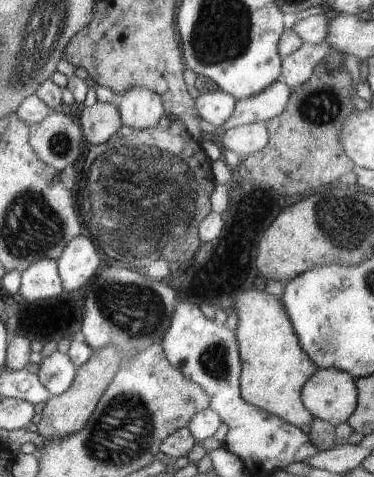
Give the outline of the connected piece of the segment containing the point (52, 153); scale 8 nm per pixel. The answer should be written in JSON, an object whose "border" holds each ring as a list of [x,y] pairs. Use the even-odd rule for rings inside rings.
{"border":[[[50,111],[39,122],[28,126],[28,145],[42,163],[59,172],[78,159],[82,140],[81,127],[60,112]]]}

